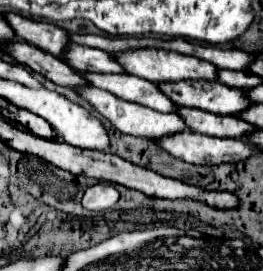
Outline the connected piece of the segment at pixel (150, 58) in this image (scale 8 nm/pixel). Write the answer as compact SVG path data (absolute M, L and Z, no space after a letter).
M128 51L128 55L116 55L128 73L148 79L152 83L176 83L176 81L216 81L218 67L174 51Z

